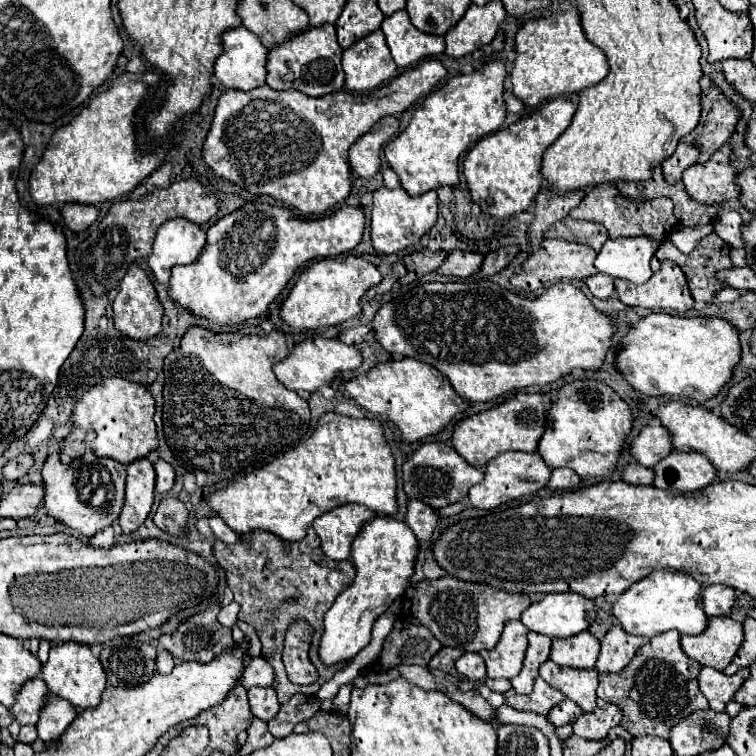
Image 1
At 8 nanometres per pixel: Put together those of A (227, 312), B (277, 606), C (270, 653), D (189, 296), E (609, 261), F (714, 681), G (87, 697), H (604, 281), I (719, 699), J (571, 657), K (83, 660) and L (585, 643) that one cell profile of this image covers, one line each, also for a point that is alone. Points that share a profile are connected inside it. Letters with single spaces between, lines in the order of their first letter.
A D
B C
E
F I
G K
H
J L

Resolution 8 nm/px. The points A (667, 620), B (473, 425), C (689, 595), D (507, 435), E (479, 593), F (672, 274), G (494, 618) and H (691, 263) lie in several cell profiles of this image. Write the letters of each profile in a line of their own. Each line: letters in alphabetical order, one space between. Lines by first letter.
A C
B D
E G
F
H

